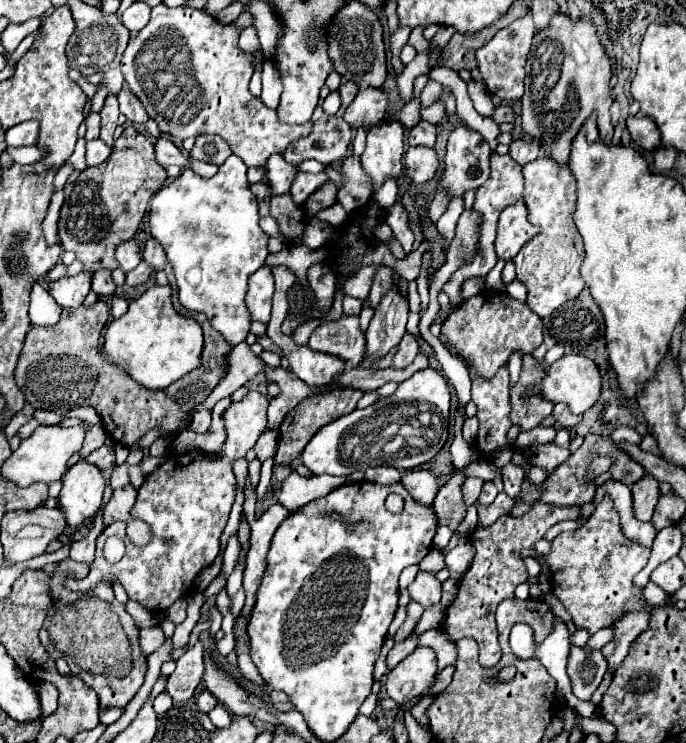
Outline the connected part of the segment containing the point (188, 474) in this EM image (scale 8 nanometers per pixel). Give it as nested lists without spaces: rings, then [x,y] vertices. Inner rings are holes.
[[[250,391],[240,403],[232,403],[224,411],[224,429],[226,441],[222,451],[208,455],[202,449],[190,449],[186,453],[170,453],[164,463],[154,469],[138,489],[134,507],[130,509],[132,517],[146,521],[152,527],[152,541],[138,549],[126,537],[126,523],[114,521],[106,527],[96,539],[96,559],[90,567],[86,579],[64,579],[64,585],[72,591],[90,591],[100,581],[112,583],[120,581],[132,601],[138,601],[148,611],[164,611],[176,599],[184,597],[194,577],[212,561],[220,551],[220,533],[226,525],[228,513],[234,505],[236,495],[236,477],[232,473],[232,463],[242,459],[248,449],[254,447],[258,437],[268,429],[266,409],[270,399],[262,393]],[[118,535],[126,543],[126,553],[118,563],[108,563],[102,555],[104,539]]]

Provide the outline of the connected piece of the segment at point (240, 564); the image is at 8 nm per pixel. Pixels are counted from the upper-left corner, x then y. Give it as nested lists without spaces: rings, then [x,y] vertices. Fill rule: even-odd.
[[[241,550],[236,567],[227,578],[226,590],[229,596],[237,593],[242,588],[243,571],[245,569],[245,553]]]

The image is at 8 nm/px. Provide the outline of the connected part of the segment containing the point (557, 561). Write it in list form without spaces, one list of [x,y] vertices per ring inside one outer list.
[[[606,499],[580,529],[560,533],[552,541],[552,551],[546,555],[552,593],[572,615],[576,629],[594,633],[604,627],[612,627],[624,617],[624,613],[648,607],[644,589],[634,585],[634,577],[644,569],[648,555],[648,547],[622,537],[622,531],[618,529],[618,513],[614,513],[612,501]]]

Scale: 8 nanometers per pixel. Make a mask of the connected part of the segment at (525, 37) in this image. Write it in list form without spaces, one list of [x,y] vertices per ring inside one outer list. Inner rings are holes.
[[[528,13],[526,17],[514,21],[512,25],[498,31],[484,47],[480,47],[476,51],[478,71],[482,73],[488,91],[496,93],[500,99],[520,99],[522,97],[522,93],[524,93],[524,77],[526,77],[524,65],[526,65],[526,59],[530,55],[534,33],[536,33],[534,21],[532,21],[532,15]]]

